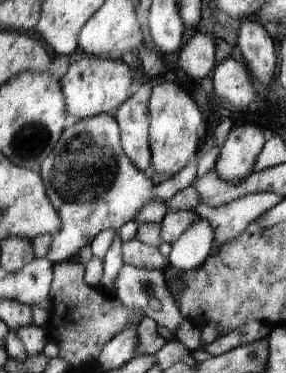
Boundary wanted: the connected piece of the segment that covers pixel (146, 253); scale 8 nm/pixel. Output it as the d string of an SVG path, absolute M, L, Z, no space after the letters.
M136 238L122 243L122 261L125 264L149 270L163 270L167 257L162 257L159 247L143 244Z

